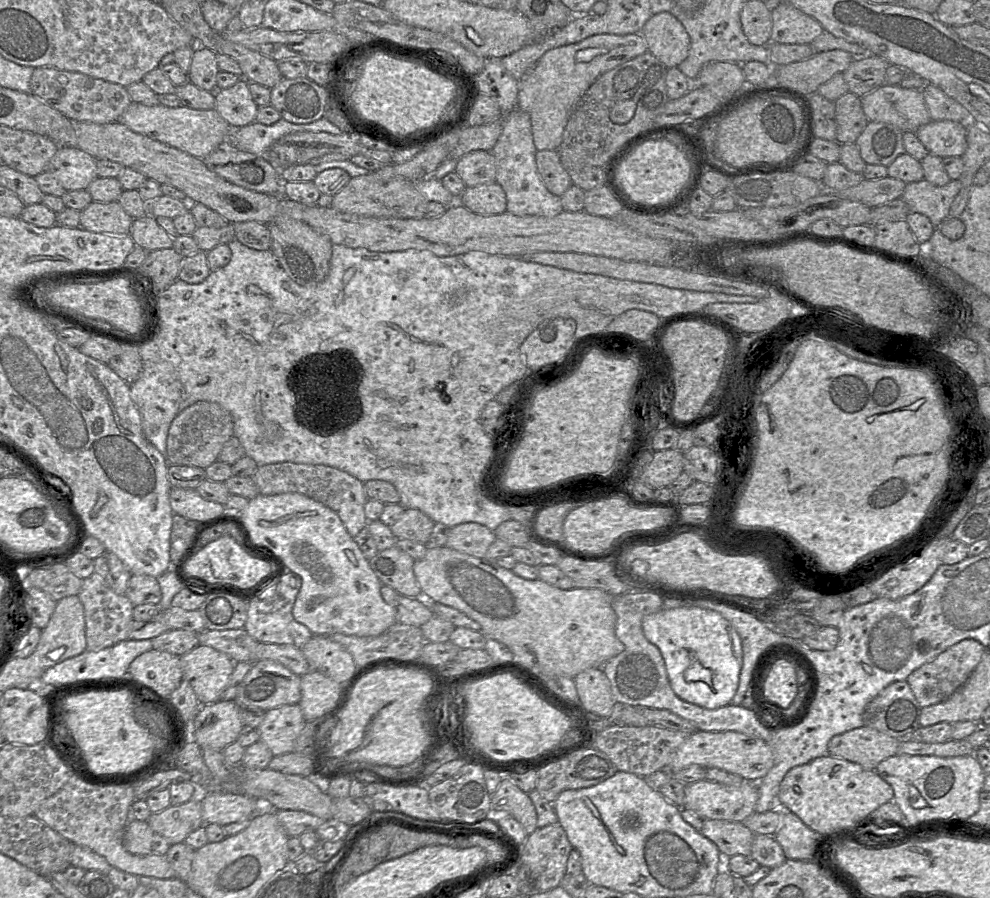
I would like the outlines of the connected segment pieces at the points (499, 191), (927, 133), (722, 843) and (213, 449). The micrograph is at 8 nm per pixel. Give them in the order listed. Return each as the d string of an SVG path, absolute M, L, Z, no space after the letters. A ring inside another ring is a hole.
M496 182L466 187L457 202L471 212L482 216L503 214L507 206L505 192Z
M952 120L930 121L915 135L927 151L940 158L962 157L967 148L967 123Z
M704 819L700 833L713 842L722 856L750 856L754 833L742 822Z
M198 401L172 421L167 436L166 460L169 465L206 469L218 460L222 447L233 435L233 418L225 408L214 402Z

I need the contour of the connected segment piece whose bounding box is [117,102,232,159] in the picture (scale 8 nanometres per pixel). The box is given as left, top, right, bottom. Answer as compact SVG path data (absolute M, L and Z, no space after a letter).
M131 102L117 122L126 125L136 133L143 134L201 159L223 146L232 130L215 109L191 109L181 105L177 107L167 107L162 104L146 106Z

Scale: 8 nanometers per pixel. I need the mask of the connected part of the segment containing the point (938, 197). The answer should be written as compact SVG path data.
M923 179L906 184L901 199L907 204L910 213L926 216L936 228L949 217L951 204L961 188L959 180L935 186Z

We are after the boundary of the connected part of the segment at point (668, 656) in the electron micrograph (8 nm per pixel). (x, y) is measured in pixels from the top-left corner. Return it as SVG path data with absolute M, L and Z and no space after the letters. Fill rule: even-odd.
M679 607L645 616L642 629L660 650L670 686L680 699L707 709L730 705L738 689L743 653L741 639L728 620L710 609Z

